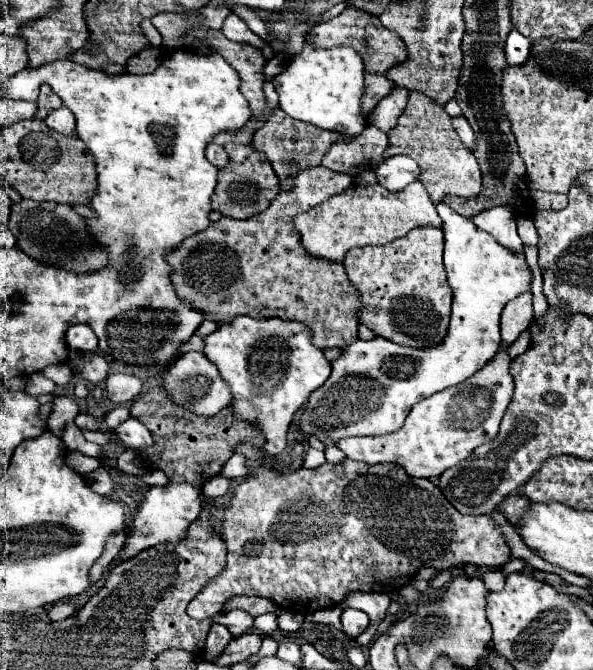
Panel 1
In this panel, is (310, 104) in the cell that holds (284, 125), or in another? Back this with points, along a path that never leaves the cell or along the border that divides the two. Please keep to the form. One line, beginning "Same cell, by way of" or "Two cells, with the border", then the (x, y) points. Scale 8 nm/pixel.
Two cells, with the border (279, 107), (291, 118), (312, 124), (317, 128), (321, 128), (321, 130), (340, 132), (340, 135), (346, 135), (347, 138)

